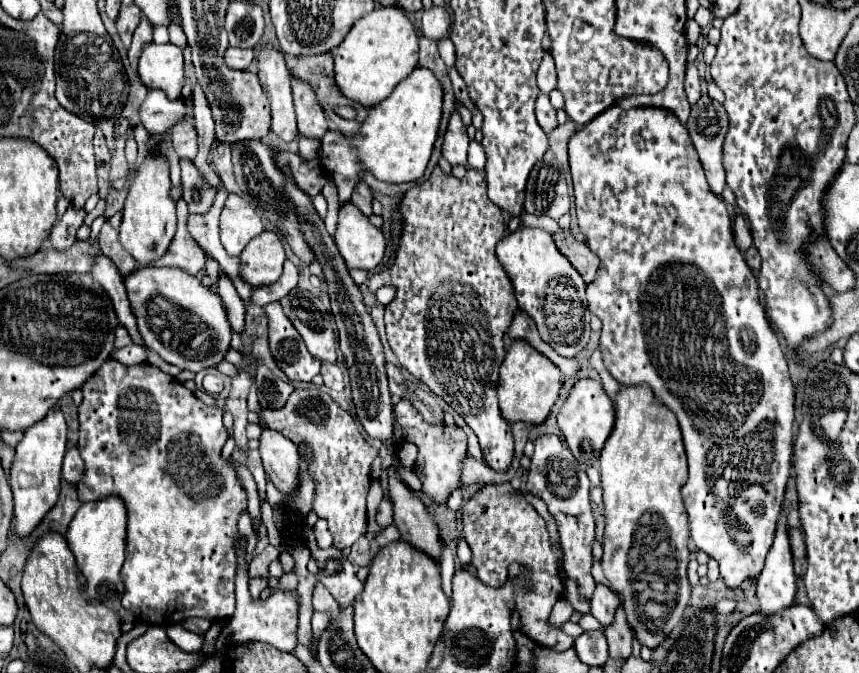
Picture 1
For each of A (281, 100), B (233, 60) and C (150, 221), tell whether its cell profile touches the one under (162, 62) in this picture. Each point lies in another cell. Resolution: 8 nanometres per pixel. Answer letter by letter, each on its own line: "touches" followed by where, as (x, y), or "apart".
A: apart
B: apart
C: apart

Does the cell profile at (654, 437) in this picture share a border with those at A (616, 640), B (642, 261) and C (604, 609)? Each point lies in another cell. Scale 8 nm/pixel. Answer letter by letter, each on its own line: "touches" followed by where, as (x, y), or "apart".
A: touches (626, 619)
B: touches (676, 422)
C: touches (618, 597)

